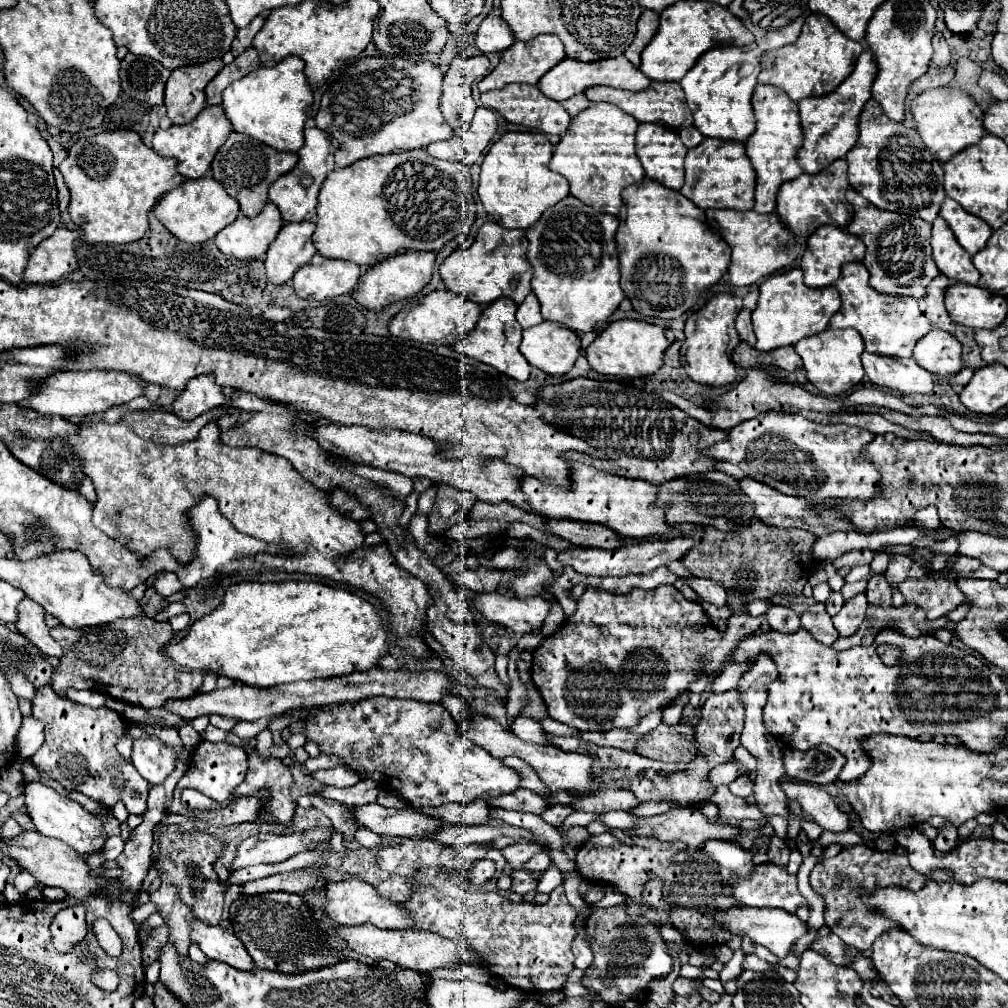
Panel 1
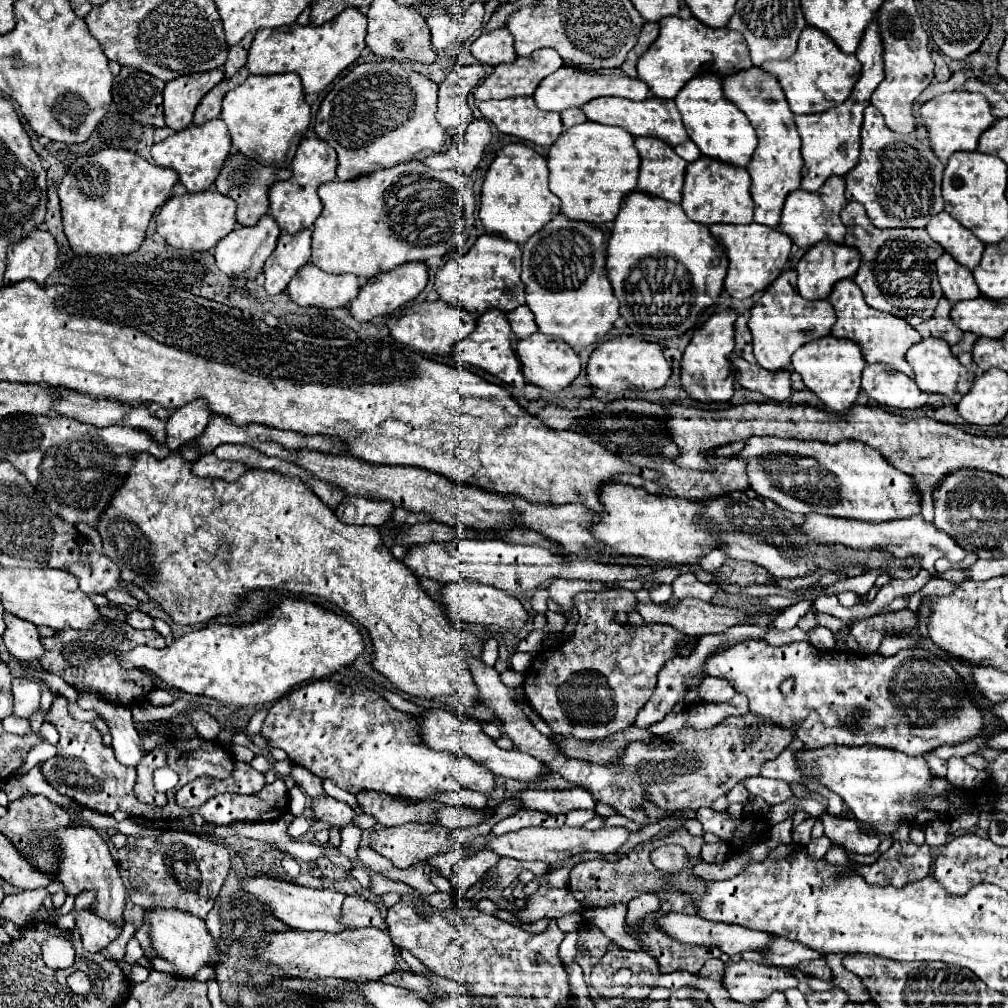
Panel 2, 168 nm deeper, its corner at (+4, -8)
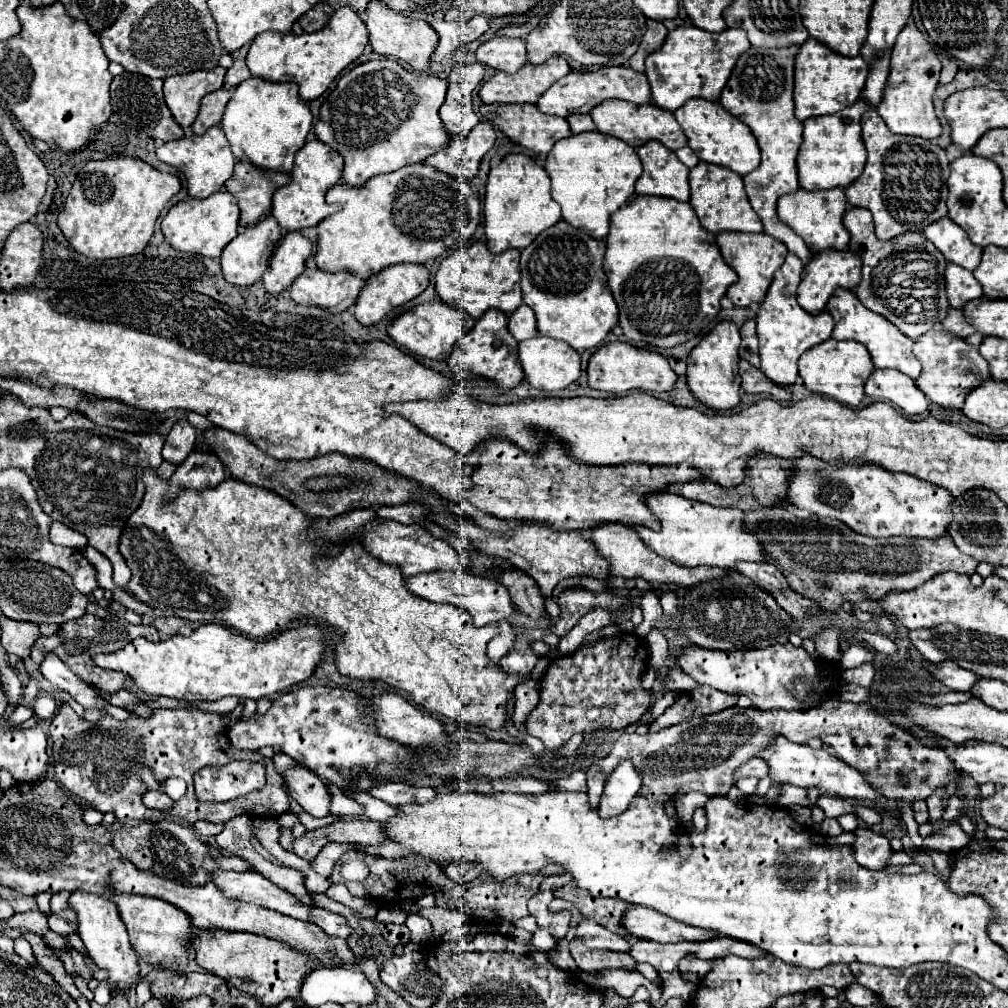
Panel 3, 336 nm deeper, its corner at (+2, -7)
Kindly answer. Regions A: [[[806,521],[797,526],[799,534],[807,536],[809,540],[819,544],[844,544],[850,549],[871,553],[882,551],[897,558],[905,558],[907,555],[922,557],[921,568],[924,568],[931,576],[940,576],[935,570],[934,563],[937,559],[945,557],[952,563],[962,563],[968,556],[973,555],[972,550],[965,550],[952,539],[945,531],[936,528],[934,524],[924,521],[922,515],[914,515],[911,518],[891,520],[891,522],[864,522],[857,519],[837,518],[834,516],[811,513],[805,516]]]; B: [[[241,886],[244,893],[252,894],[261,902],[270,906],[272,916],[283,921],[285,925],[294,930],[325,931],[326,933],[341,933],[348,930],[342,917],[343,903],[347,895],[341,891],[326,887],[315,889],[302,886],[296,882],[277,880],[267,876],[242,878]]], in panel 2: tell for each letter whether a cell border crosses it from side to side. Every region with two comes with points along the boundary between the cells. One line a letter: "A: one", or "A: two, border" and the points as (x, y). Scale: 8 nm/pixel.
A: one
B: one

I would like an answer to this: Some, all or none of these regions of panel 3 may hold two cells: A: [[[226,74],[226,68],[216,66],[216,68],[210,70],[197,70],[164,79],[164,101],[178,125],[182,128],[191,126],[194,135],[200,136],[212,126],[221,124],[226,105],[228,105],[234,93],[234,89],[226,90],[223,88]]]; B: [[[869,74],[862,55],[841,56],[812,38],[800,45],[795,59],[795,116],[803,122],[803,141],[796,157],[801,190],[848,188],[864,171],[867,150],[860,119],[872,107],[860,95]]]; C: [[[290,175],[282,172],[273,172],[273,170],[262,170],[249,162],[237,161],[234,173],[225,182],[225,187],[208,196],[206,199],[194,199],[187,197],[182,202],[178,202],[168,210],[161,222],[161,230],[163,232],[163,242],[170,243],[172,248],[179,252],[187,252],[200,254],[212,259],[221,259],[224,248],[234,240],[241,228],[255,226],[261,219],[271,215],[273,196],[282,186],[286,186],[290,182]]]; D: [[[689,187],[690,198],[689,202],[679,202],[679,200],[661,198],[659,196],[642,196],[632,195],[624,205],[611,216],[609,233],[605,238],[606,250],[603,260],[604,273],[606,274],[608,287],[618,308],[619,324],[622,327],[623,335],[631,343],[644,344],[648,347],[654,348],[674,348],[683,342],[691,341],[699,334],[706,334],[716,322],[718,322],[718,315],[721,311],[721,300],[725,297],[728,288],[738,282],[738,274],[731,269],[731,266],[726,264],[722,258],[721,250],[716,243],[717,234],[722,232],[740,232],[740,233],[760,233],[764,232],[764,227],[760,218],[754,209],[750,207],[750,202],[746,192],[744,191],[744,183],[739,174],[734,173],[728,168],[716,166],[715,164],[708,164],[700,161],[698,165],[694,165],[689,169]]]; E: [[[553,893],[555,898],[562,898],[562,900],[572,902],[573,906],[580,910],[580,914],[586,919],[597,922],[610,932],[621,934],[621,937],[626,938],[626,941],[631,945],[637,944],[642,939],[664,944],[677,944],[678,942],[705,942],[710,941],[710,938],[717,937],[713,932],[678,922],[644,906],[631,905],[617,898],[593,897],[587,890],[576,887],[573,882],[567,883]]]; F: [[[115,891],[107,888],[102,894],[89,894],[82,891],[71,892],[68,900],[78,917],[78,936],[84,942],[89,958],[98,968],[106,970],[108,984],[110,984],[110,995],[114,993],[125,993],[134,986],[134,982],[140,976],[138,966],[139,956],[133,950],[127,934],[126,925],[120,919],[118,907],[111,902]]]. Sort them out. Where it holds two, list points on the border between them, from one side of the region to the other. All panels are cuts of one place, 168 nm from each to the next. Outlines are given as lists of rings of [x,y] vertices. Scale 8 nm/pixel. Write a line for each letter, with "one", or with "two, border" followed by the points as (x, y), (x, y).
A: two, border (222, 88), (210, 91), (200, 101), (197, 116), (191, 125)
B: two, border (859, 99), (833, 113), (808, 117), (803, 122)
C: two, border (224, 187), (236, 199), (240, 212), (238, 223), (242, 227)
D: two, border (689, 202), (700, 224), (716, 235)
E: two, border (630, 904), (621, 915), (620, 924), (630, 935), (639, 939)
F: one

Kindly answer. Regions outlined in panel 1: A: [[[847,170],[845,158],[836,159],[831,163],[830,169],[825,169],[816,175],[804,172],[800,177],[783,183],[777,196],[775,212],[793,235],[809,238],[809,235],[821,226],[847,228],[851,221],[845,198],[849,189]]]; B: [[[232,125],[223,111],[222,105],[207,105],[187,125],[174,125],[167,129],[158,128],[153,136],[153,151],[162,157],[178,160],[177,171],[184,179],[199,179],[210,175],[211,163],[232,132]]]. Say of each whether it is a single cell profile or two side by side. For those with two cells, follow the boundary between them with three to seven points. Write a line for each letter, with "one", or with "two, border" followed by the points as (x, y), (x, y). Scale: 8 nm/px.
A: one
B: one

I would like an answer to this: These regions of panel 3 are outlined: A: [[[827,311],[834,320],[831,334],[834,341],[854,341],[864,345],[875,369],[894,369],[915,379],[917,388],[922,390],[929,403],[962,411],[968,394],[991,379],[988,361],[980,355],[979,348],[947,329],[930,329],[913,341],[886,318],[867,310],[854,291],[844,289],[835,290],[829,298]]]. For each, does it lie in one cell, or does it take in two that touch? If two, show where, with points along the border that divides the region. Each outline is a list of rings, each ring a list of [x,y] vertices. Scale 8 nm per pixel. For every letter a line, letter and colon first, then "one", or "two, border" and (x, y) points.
A: two, border (914, 341), (912, 352), (920, 363), (920, 372), (914, 378)

